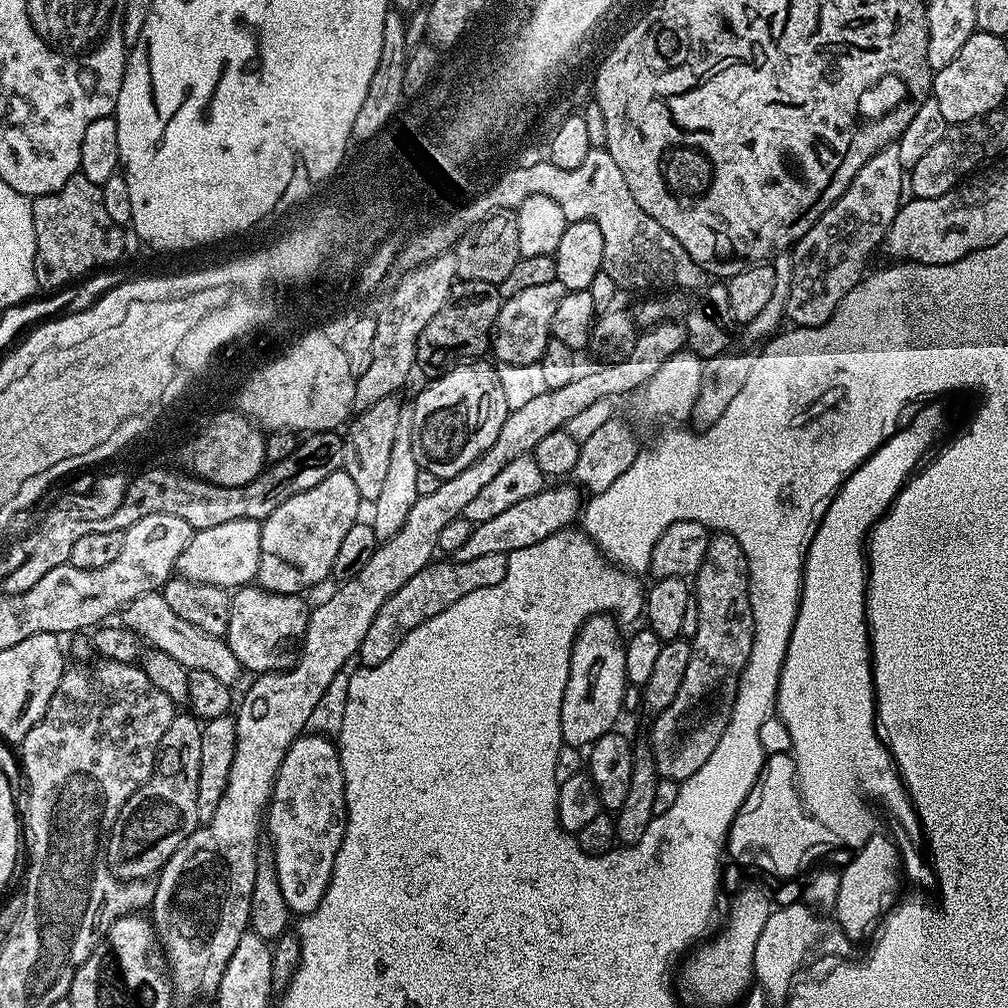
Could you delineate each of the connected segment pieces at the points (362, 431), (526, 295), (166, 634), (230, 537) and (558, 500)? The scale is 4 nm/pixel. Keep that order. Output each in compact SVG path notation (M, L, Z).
M399 395L382 398L382 402L374 402L374 406L370 406L365 412L356 412L354 419L347 425L349 428L344 436L342 471L350 474L354 486L358 486L361 501L374 502L379 492L382 491L382 485L390 467L394 434L398 434L398 422L402 415L400 399Z
M555 280L507 297L500 305L496 324L492 328L491 355L496 355L500 364L539 364L549 340L552 339L554 313L558 311L564 293L562 282Z
M163 591L147 592L130 602L118 616L119 623L135 632L141 641L148 640L153 649L168 654L175 662L180 662L188 672L206 670L206 674L214 674L218 682L229 686L235 685L235 680L242 676L238 658L234 658L234 650L230 650L227 639L223 636L206 634L206 630L198 630L191 622L186 622L174 614L174 609L166 603Z
M239 520L222 522L222 526L210 526L193 531L190 542L176 559L176 572L187 580L206 582L210 586L235 590L251 585L258 574L262 534L261 521Z
M564 484L561 488L545 487L538 494L522 498L522 502L502 510L502 514L497 514L495 518L475 525L470 538L466 538L466 543L458 546L454 559L470 562L470 558L482 558L485 554L507 554L522 550L526 546L534 546L534 542L542 542L542 538L550 538L550 534L575 525L582 512L582 492L579 487L569 484Z

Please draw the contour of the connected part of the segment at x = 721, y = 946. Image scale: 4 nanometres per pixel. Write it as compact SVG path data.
M744 886L731 897L732 909L728 912L728 921L724 929L711 938L705 939L683 961L683 991L709 1003L725 1004L725 1001L737 1000L747 993L752 983L752 967L754 966L754 946L758 946L758 937L762 935L762 926L766 926L766 918L770 918L774 904L769 893L760 888Z

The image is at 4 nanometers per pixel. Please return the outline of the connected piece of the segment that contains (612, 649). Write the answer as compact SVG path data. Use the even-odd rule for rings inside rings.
M611 615L592 616L581 627L580 632L572 642L570 654L570 674L568 681L563 684L564 697L562 698L562 738L565 745L583 749L591 746L602 734L613 731L617 727L616 719L622 715L623 692L630 684L626 674L626 654L624 653L625 641L620 638L616 629L617 621Z

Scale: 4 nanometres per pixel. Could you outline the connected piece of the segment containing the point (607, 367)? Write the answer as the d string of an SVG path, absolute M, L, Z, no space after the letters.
M665 323L663 326L652 326L641 331L636 338L635 355L624 361L601 363L601 368L592 368L589 372L581 371L574 382L566 386L549 388L540 394L538 398L531 399L525 405L509 411L506 422L502 422L502 430L498 430L498 438L494 438L494 446L486 450L462 474L454 474L454 478L442 480L440 487L434 494L426 497L419 496L410 510L407 522L389 540L377 543L370 562L366 562L360 573L354 574L352 580L343 581L340 588L329 600L321 602L317 608L313 607L308 614L308 625L304 631L304 638L298 645L298 655L295 657L292 667L274 672L266 672L255 677L256 680L244 692L244 697L239 697L238 707L234 712L236 722L236 749L232 759L232 769L228 775L228 784L224 788L222 798L218 806L207 817L206 822L201 823L196 831L182 842L182 846L169 858L164 867L158 873L155 881L156 888L152 892L152 907L150 919L152 927L156 930L156 937L160 939L163 959L168 961L168 970L172 981L172 990L177 997L184 1000L192 1000L196 995L215 997L222 974L226 974L226 966L238 950L238 942L244 937L244 933L250 928L250 906L252 905L252 891L254 890L254 878L256 877L256 839L262 836L262 821L266 816L268 801L272 799L272 787L276 781L276 775L280 769L282 758L286 758L286 750L305 731L304 728L312 720L320 699L328 692L328 687L336 680L336 675L348 664L348 659L355 657L362 646L362 638L366 638L366 630L374 622L374 614L382 610L382 602L390 598L414 574L418 574L423 568L433 563L437 555L438 534L454 518L464 515L468 503L477 496L478 490L482 490L505 466L510 466L514 458L522 458L529 455L546 438L546 434L567 429L570 418L586 410L593 402L617 398L623 392L635 393L648 383L648 379L656 373L658 366L666 362L674 354L685 351L686 337L683 323Z

